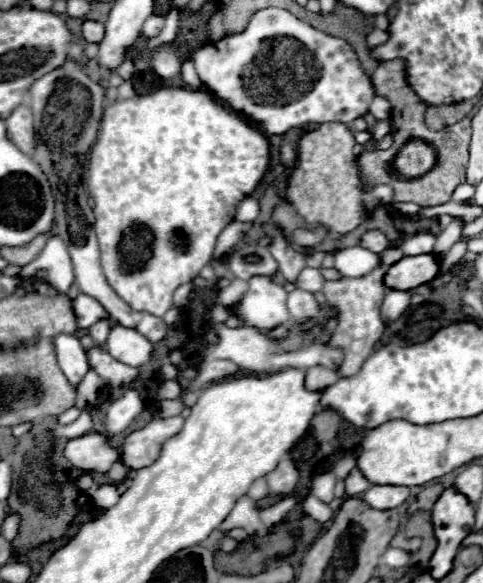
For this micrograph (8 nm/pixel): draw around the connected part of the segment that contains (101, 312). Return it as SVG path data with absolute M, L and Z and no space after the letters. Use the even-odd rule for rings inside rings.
M79 294L75 300L71 300L71 308L73 308L79 328L89 328L91 324L95 324L95 320L109 316L107 310L95 298L91 298L87 294Z

